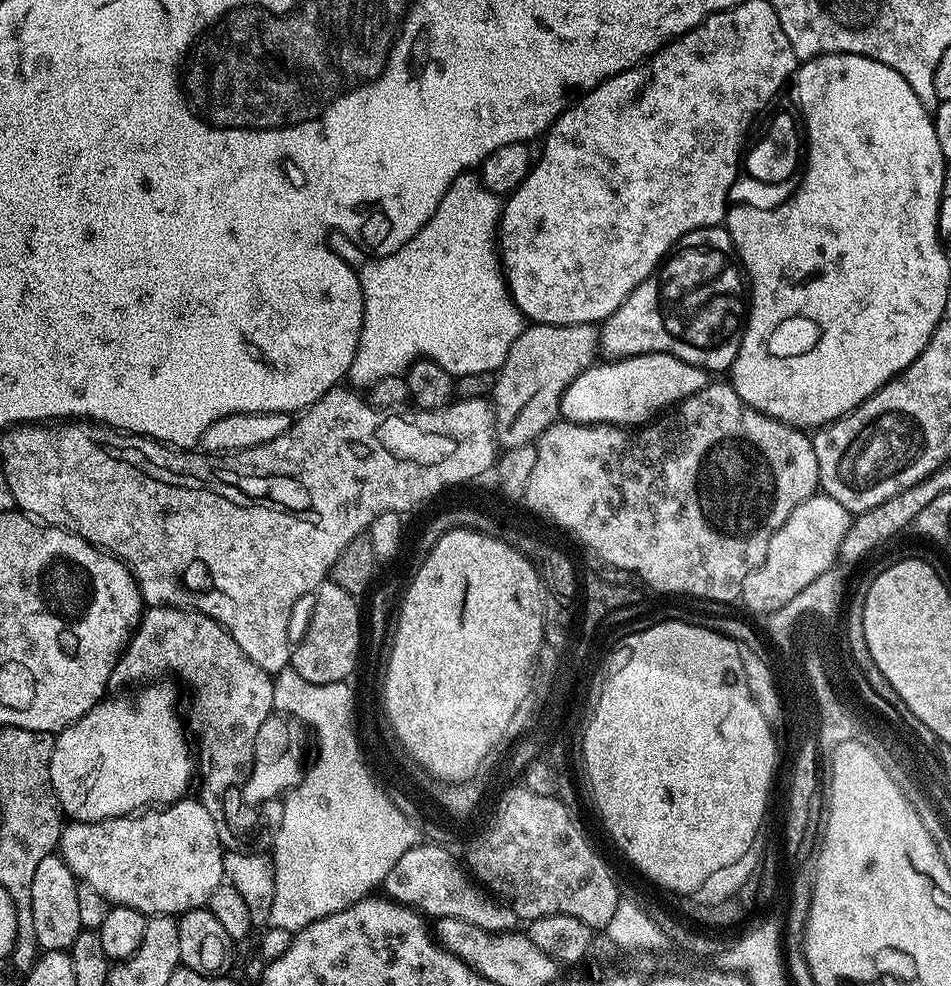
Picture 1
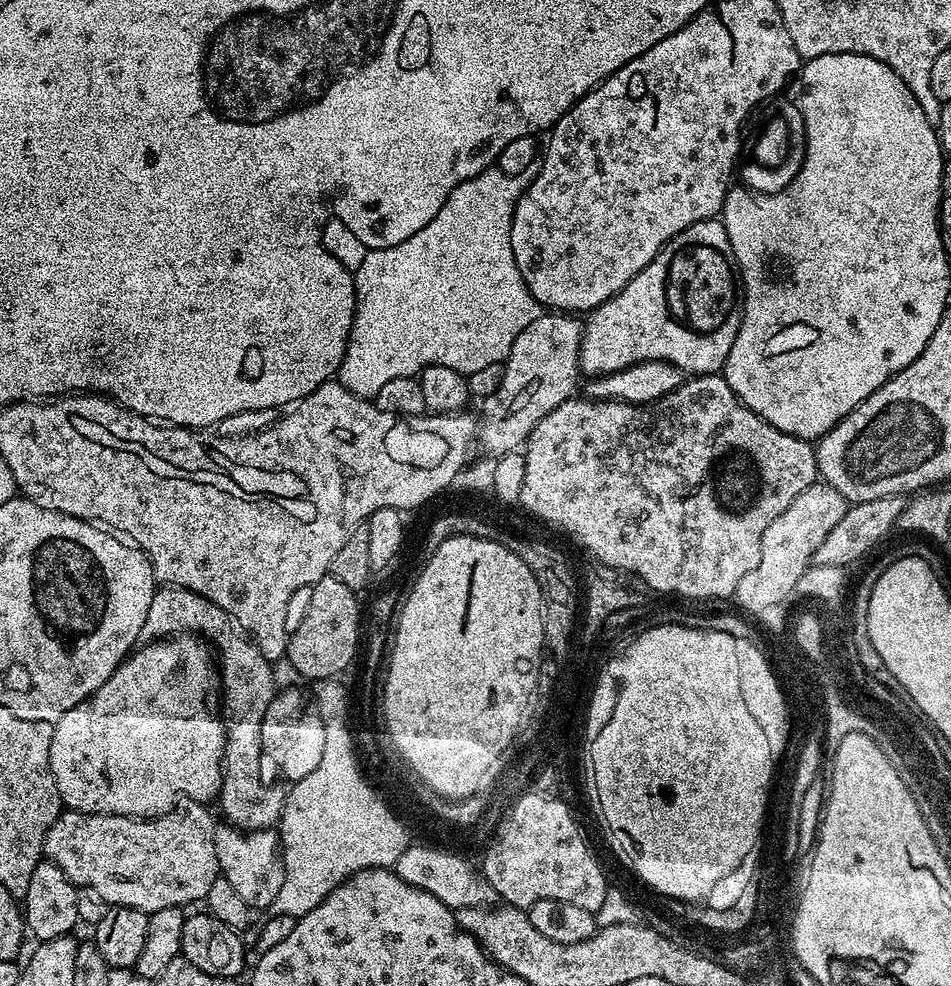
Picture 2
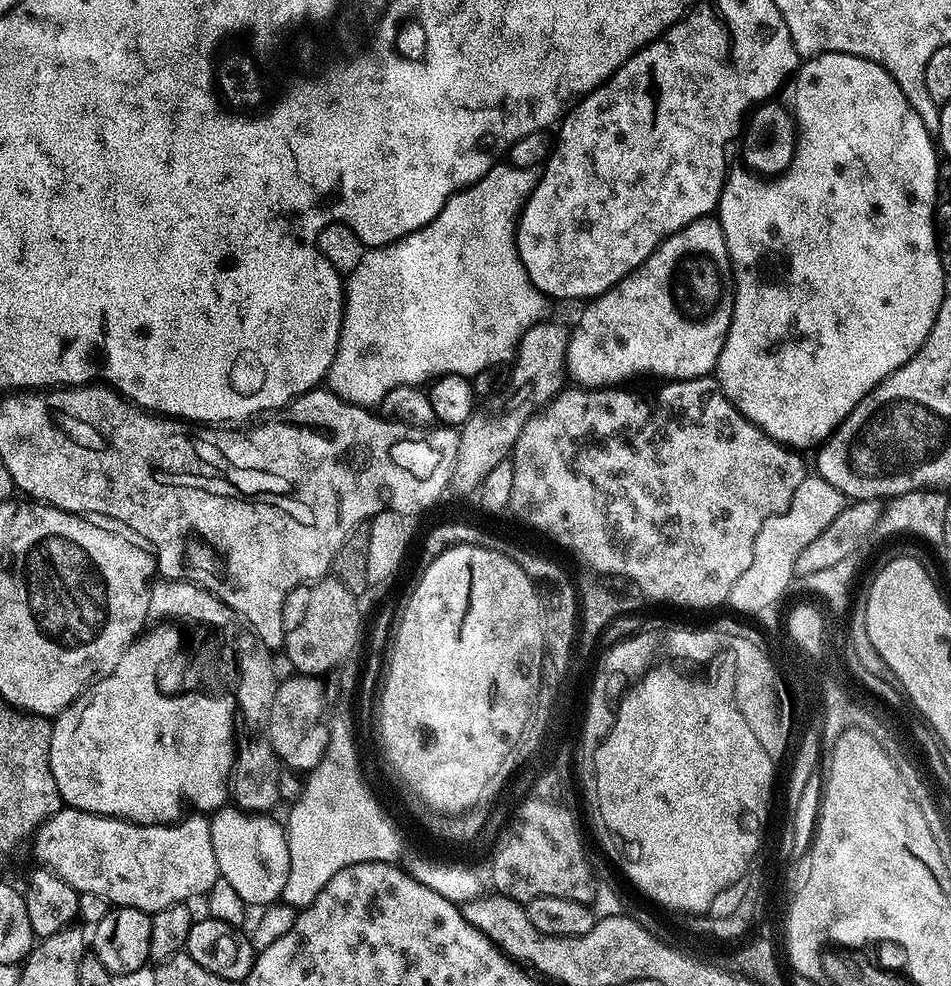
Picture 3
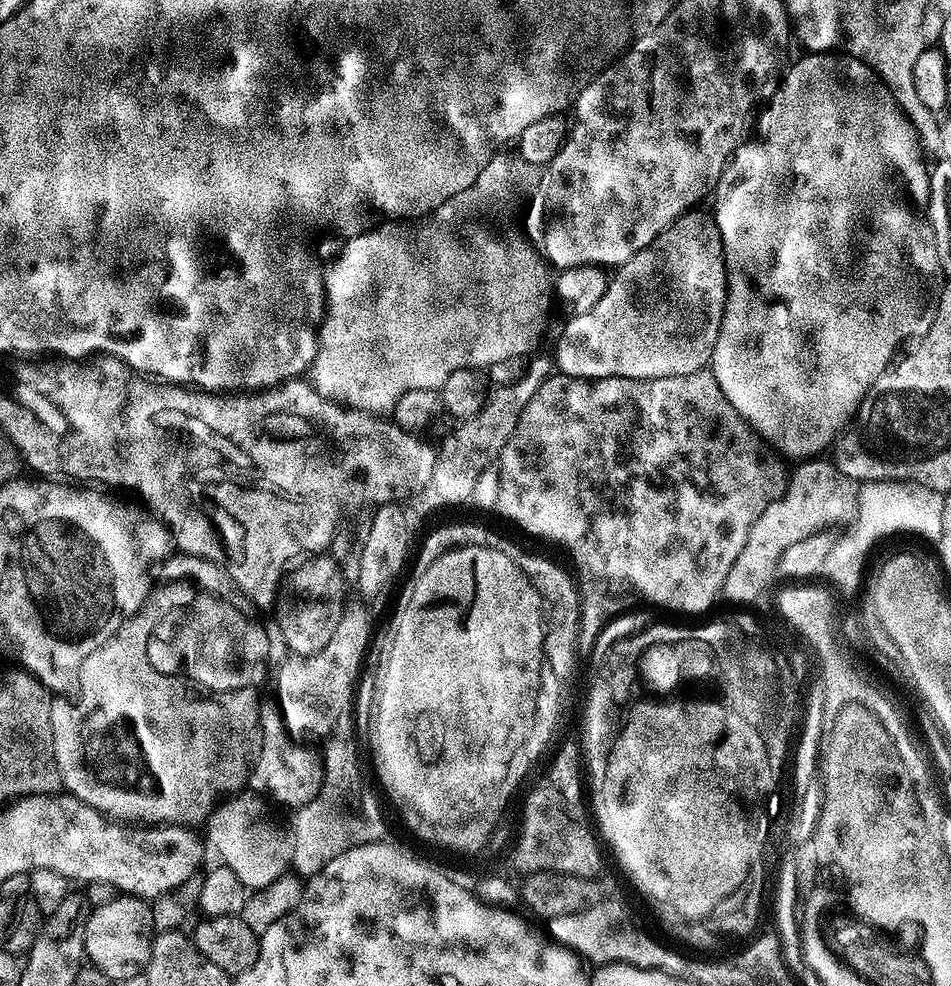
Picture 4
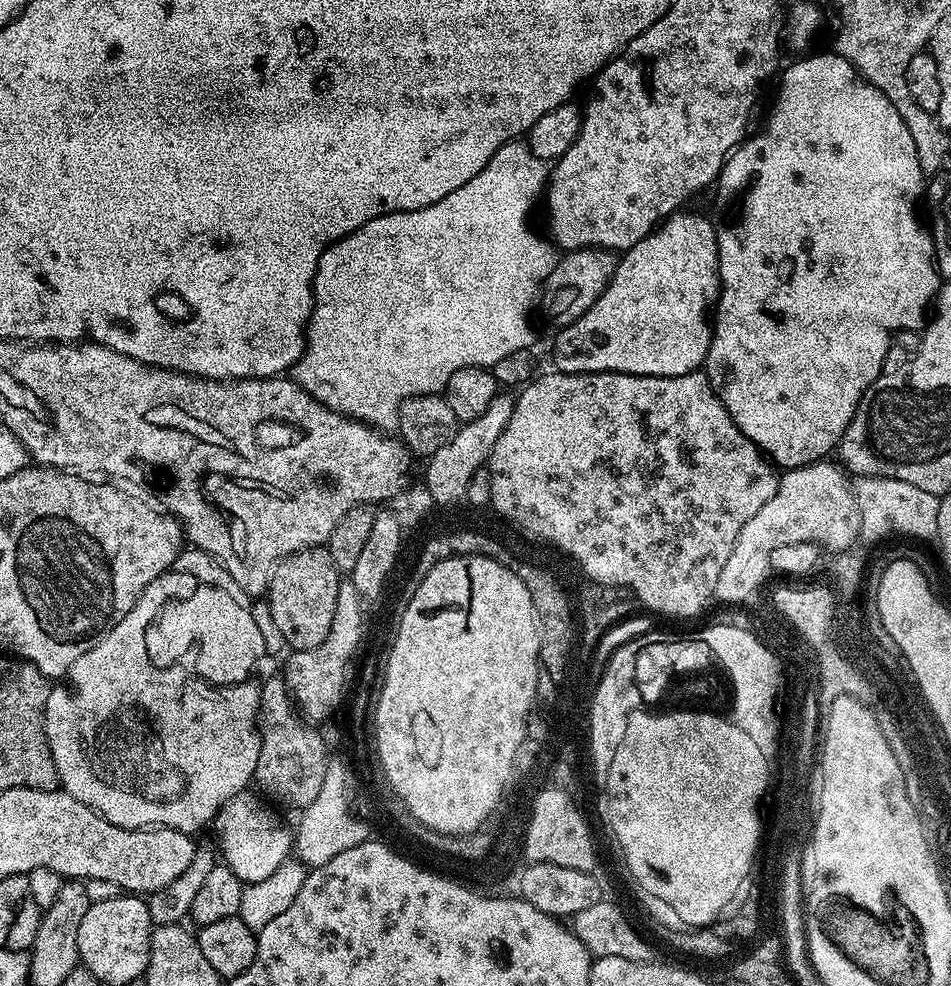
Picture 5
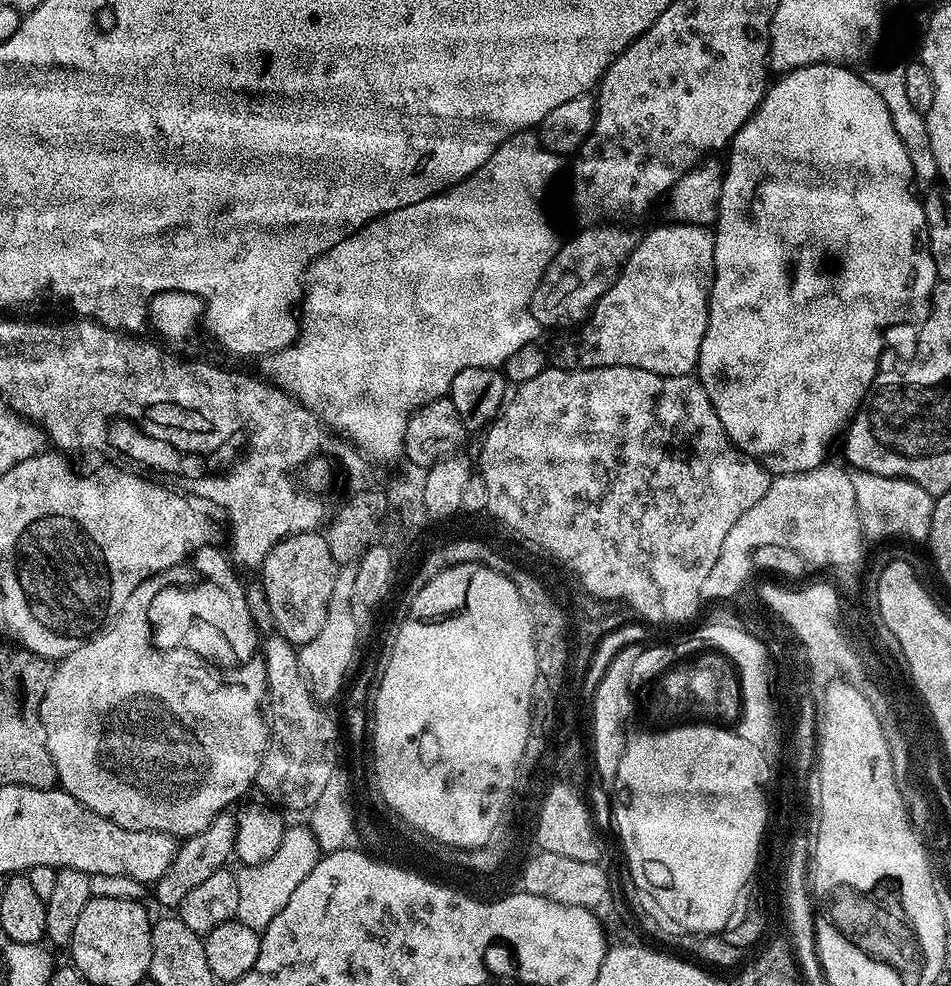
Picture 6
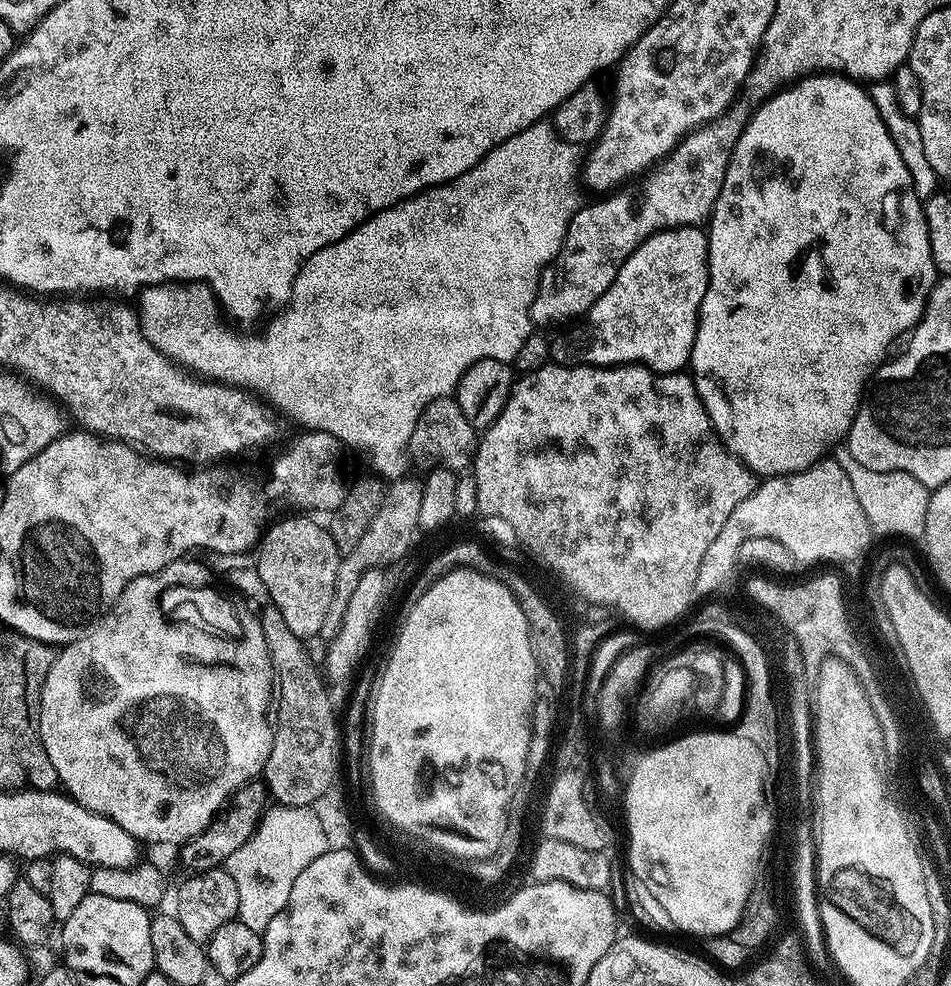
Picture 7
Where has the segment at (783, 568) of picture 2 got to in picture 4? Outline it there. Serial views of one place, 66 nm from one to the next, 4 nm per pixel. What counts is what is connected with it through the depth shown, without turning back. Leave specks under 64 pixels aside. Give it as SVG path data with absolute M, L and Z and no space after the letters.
M809 458L797 463L795 467L791 469L788 488L784 492L784 496L770 502L770 506L766 506L766 510L762 510L762 514L758 514L758 522L754 522L754 526L746 538L746 546L742 550L742 554L734 562L730 574L726 574L722 593L725 601L733 600L734 603L740 604L736 606L748 606L746 604L751 600L758 599L767 590L768 583L772 580L772 574L774 576L779 566L779 559L782 558L782 554L785 553L788 546L800 539L806 539L808 535L831 529L833 527L831 524L836 524L839 520L844 519L847 521L853 515L856 507L857 485L845 478L836 469L835 463L828 461L827 464L824 458Z

